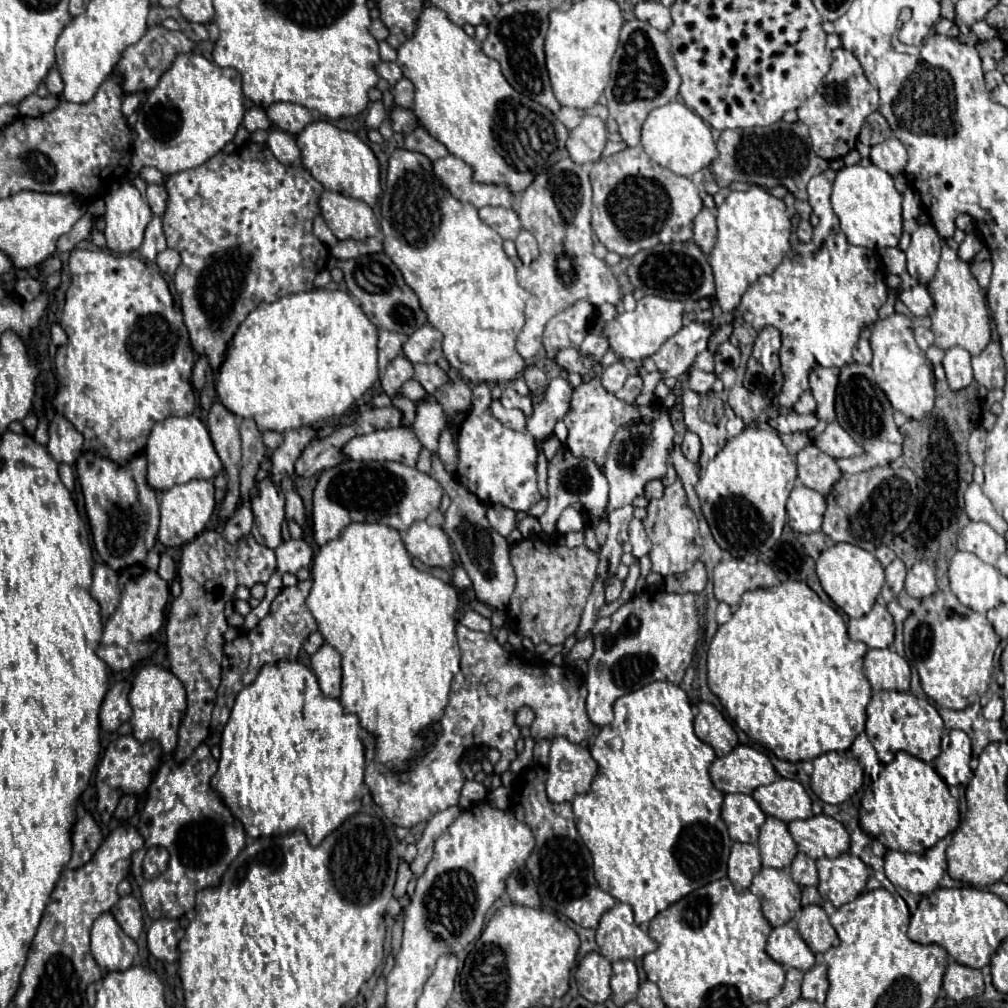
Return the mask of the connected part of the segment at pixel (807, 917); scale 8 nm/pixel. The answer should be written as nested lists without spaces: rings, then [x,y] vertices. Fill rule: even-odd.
[[[819,905],[801,907],[795,913],[795,921],[797,931],[813,953],[825,953],[829,947],[839,943],[839,937],[831,927],[829,917]]]

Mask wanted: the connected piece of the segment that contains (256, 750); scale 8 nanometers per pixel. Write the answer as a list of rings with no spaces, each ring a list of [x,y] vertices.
[[[281,659],[263,665],[257,679],[243,687],[221,735],[221,759],[211,787],[243,823],[249,837],[285,835],[303,831],[309,843],[319,845],[347,817],[361,809],[365,747],[359,717],[345,713],[339,699],[323,695],[315,673],[299,661]]]

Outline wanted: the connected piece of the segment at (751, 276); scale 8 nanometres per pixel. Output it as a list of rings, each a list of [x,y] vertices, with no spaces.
[[[753,185],[749,191],[731,191],[725,197],[717,207],[717,229],[717,245],[709,255],[717,285],[715,301],[723,313],[731,313],[737,309],[749,285],[753,285],[761,275],[773,273],[779,261],[783,261],[791,239],[791,219],[783,199]]]

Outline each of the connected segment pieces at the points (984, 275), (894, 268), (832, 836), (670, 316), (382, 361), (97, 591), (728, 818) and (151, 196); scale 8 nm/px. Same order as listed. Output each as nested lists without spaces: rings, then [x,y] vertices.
[[[981,261],[981,263],[975,263],[971,269],[973,269],[973,275],[975,275],[975,279],[979,281],[981,289],[983,289],[983,291],[988,289],[991,279],[991,261]]]
[[[887,247],[887,249],[881,251],[881,257],[883,257],[883,263],[885,263],[889,273],[901,275],[905,271],[905,253],[901,249]]]
[[[815,815],[803,821],[791,821],[789,831],[799,851],[811,859],[839,857],[849,853],[849,833],[829,815]]]
[[[647,295],[637,301],[637,309],[631,313],[619,313],[613,321],[605,323],[603,333],[607,335],[611,349],[625,359],[645,359],[651,357],[669,337],[673,337],[683,327],[685,305],[681,301],[669,301],[663,297]]]
[[[379,331],[379,369],[383,371],[391,359],[395,359],[407,337],[403,333],[393,333],[393,331]]]
[[[97,563],[93,567],[91,595],[99,601],[103,619],[107,619],[117,609],[121,593],[119,593],[119,583],[117,583],[117,573],[109,565]]]
[[[727,793],[721,817],[727,823],[729,837],[741,843],[757,843],[759,829],[765,823],[765,813],[751,795]]]
[[[147,185],[147,201],[149,207],[155,215],[165,213],[165,203],[167,203],[167,191],[163,185]]]

